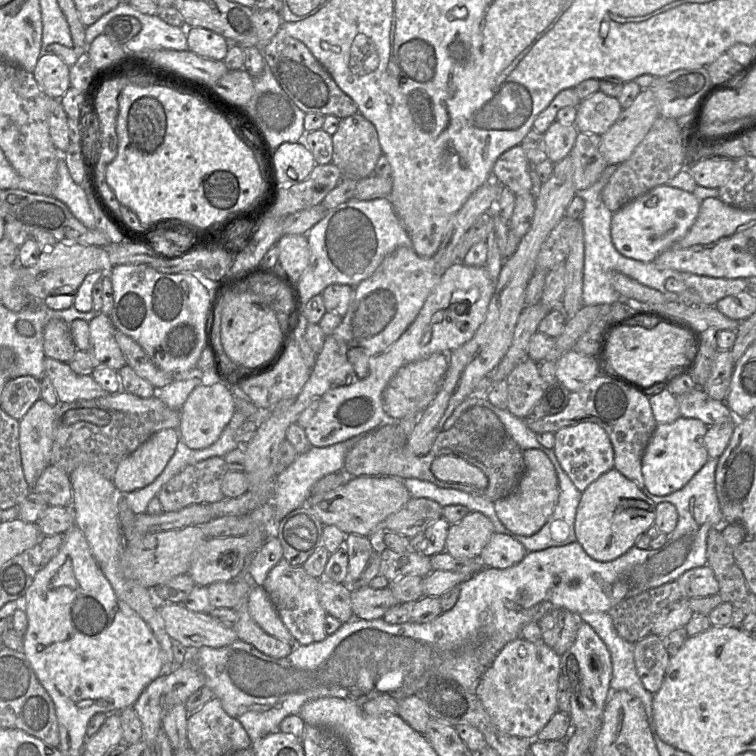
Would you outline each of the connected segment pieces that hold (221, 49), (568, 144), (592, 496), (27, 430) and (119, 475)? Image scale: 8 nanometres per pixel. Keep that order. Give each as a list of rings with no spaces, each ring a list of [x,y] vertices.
[[[187,28],[186,32],[190,52],[209,60],[224,60],[231,43],[223,36],[204,28]]]
[[[554,121],[543,134],[547,147],[547,157],[557,163],[570,154],[579,131],[574,124]]]
[[[615,468],[602,474],[582,493],[574,523],[576,541],[592,559],[612,561],[625,554],[654,524],[656,504]]]
[[[43,399],[36,401],[19,421],[19,447],[24,477],[31,491],[43,470],[51,465],[55,407]]]
[[[177,429],[153,434],[118,465],[113,483],[122,494],[142,489],[156,480],[175,453],[179,441]]]

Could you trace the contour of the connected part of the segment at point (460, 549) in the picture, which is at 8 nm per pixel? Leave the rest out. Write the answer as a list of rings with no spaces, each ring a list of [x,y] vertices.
[[[469,512],[461,521],[450,525],[445,551],[455,558],[478,558],[493,533],[488,517],[480,512]]]

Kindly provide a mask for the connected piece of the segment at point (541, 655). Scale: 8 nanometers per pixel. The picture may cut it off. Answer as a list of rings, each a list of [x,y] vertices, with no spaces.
[[[521,637],[507,643],[498,653],[478,681],[475,694],[501,732],[518,738],[535,739],[558,711],[560,661],[561,656],[543,641],[529,642]]]

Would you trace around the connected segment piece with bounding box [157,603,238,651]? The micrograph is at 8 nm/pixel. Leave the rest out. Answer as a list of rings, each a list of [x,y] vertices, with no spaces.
[[[157,603],[157,608],[169,637],[187,650],[221,648],[238,639],[231,626],[224,625],[206,613],[195,613],[182,604],[174,603]]]

